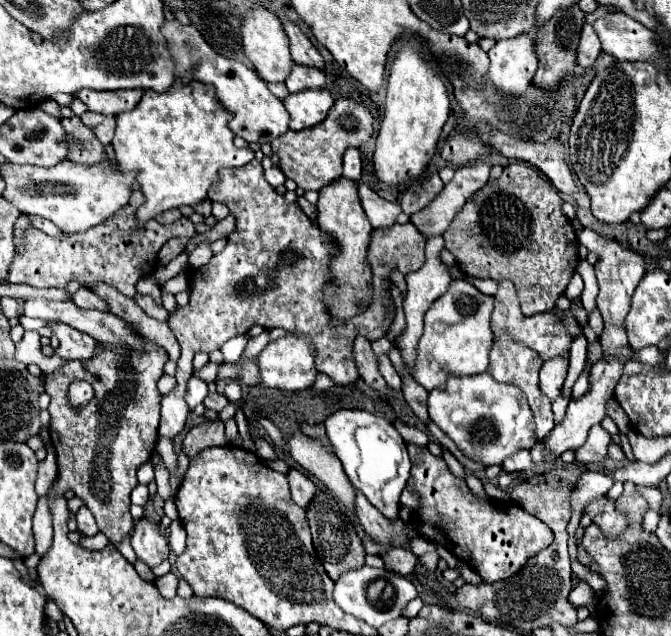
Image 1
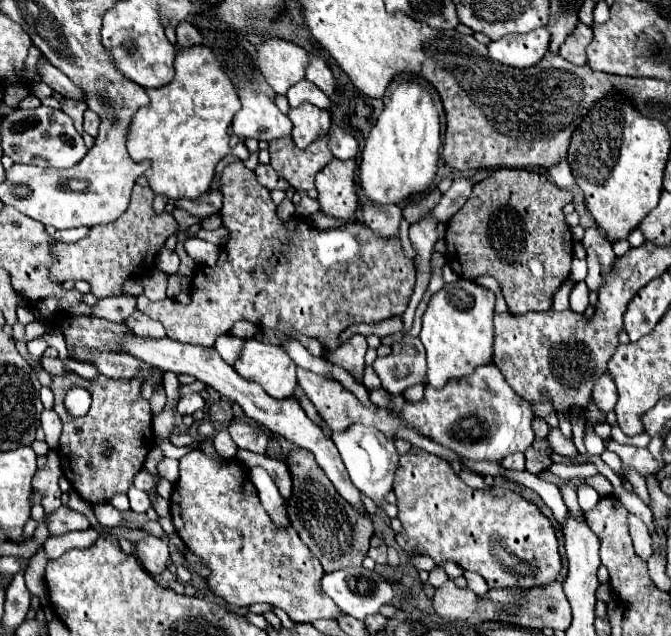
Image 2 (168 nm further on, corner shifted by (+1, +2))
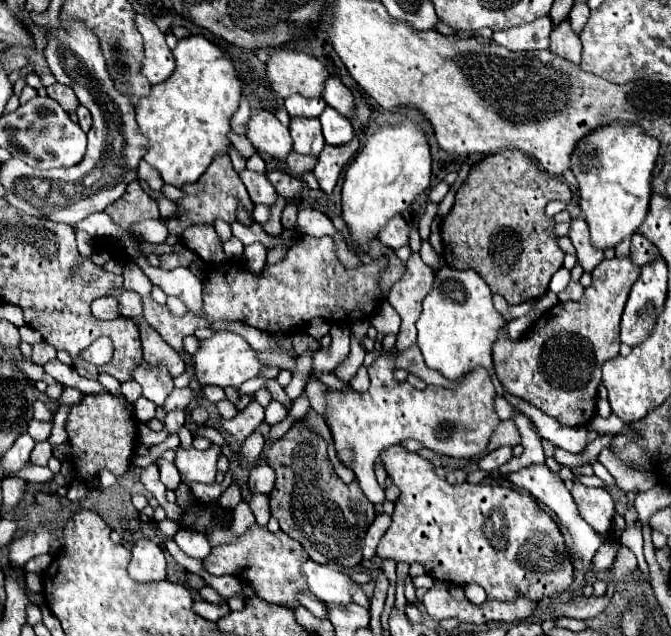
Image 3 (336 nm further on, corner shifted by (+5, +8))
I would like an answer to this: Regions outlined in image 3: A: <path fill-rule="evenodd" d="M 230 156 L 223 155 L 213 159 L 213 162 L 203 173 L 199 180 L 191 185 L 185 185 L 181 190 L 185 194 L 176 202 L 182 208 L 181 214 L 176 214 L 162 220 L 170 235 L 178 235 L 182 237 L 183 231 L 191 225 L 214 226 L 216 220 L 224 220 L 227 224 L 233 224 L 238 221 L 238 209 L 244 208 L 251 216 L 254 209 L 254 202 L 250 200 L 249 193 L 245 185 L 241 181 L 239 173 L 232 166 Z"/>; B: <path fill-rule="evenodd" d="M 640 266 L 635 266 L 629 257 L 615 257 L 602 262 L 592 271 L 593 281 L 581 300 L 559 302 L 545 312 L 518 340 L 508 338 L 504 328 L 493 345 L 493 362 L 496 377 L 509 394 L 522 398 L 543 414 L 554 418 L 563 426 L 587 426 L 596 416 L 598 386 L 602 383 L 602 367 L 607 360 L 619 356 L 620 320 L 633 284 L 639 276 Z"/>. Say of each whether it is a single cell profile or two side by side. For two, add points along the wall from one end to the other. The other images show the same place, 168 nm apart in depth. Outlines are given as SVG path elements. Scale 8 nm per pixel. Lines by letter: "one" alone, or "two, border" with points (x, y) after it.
A: one
B: one

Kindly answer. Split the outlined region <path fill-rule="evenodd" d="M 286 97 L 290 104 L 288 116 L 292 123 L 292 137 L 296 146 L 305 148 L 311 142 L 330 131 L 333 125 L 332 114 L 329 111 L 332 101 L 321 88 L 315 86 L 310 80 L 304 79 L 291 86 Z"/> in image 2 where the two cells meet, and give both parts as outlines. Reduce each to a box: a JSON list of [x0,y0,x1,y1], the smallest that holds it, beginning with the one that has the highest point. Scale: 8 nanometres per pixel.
[[286,79,332,110],[288,102,332,148]]

